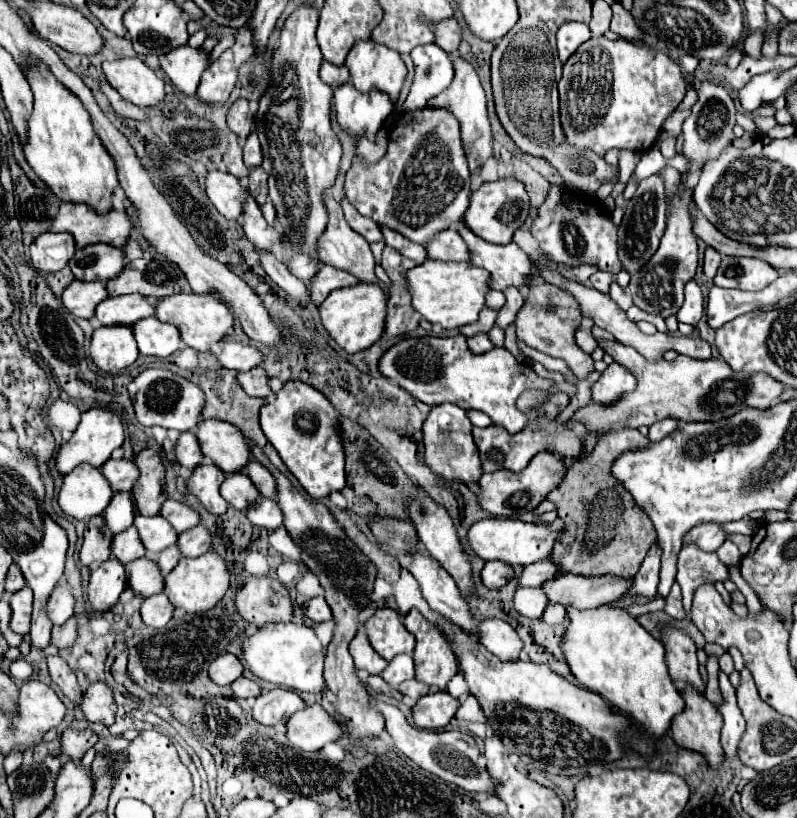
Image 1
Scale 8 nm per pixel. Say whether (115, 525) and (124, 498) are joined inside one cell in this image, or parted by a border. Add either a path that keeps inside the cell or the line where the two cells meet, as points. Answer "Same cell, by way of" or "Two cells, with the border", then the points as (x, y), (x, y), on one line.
Same cell, by way of (121, 512)

